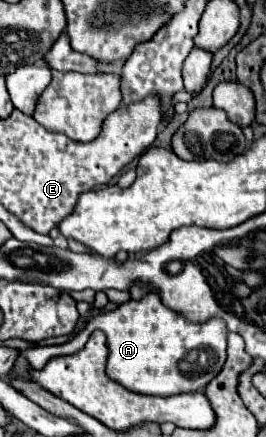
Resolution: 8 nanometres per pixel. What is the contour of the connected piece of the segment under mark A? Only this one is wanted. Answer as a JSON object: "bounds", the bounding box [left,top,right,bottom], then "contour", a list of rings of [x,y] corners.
{"bounds":[20,293,226,397],"contour":[[[148,293],[140,301],[126,301],[112,311],[96,315],[83,331],[71,341],[54,346],[35,347],[20,351],[33,369],[42,369],[54,356],[79,351],[79,342],[88,340],[92,331],[100,329],[106,335],[106,373],[112,381],[120,383],[128,391],[140,395],[170,397],[180,393],[202,391],[212,381],[226,361],[226,323],[222,319],[210,319],[206,323],[186,323],[180,315],[170,311],[160,295]]]}

